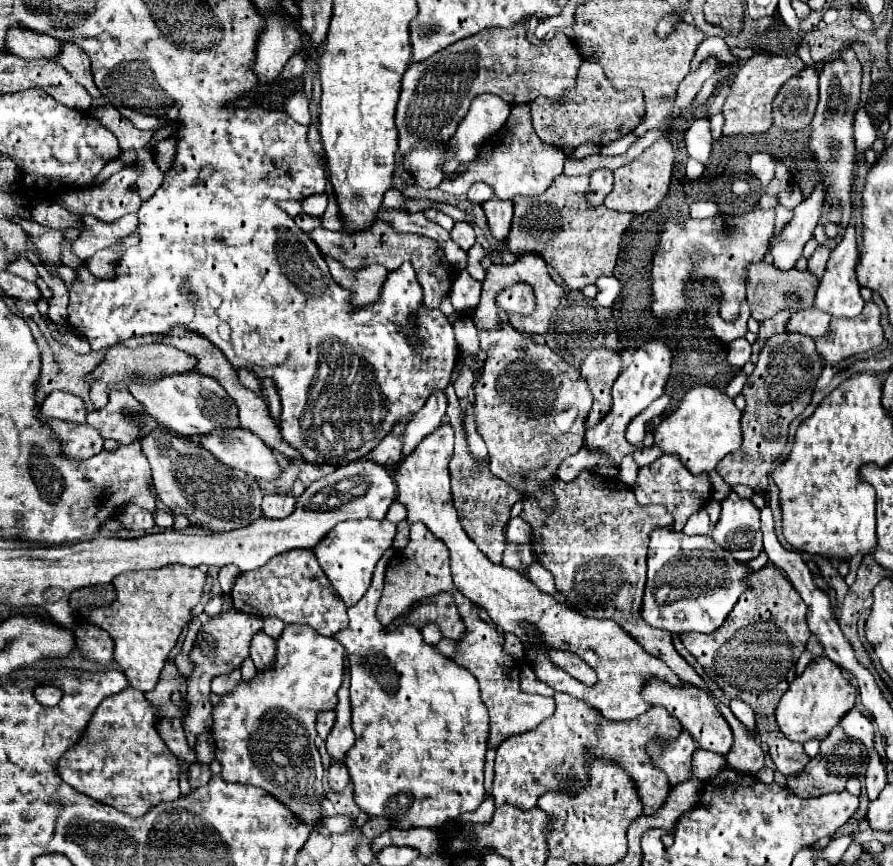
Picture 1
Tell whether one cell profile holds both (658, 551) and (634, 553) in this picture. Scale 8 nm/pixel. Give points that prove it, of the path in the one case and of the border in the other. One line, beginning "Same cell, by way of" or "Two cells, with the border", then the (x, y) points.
Two cells, with the border (672, 527), (660, 527), (650, 533), (646, 557), (646, 586), (644, 587), (643, 605), (640, 607), (640, 615), (648, 625), (667, 631)

